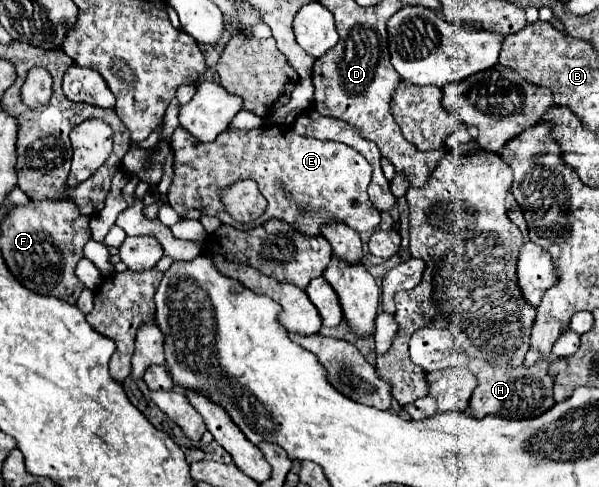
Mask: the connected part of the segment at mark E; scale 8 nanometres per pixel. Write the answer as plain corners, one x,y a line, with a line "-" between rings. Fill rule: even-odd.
179,125
171,135
171,145
175,149
175,177
167,201
183,217
199,219
201,215
213,215
219,217
221,223
235,225
235,229
251,229
255,227
253,223
261,225
275,217
295,225
307,235
317,235
319,225
331,219
343,221
359,233
379,225
379,211
367,197
371,165
345,143
301,137
287,125
269,125
253,131
229,129
215,141
201,143
-
239,179
253,179
267,199
265,213
247,225
235,223
235,219
229,217
219,195
221,189
227,189
-
189,209
199,213
189,213

